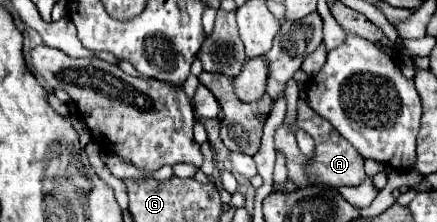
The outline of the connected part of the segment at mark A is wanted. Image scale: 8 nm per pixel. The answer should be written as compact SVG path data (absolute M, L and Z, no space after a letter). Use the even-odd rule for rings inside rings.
M298 101L298 119L294 129L288 129L286 125L280 125L276 129L276 149L280 149L286 155L286 163L288 163L288 179L292 179L300 189L314 185L314 183L326 183L334 189L342 187L342 185L362 185L366 181L366 173L364 173L364 157L340 135L336 133L336 129L330 125L330 121L322 119L316 111L312 111L308 107L306 101ZM296 129L304 129L306 133L310 133L316 141L316 157L314 161L310 161L308 167L304 167L304 155L300 153L298 145L296 145Z

